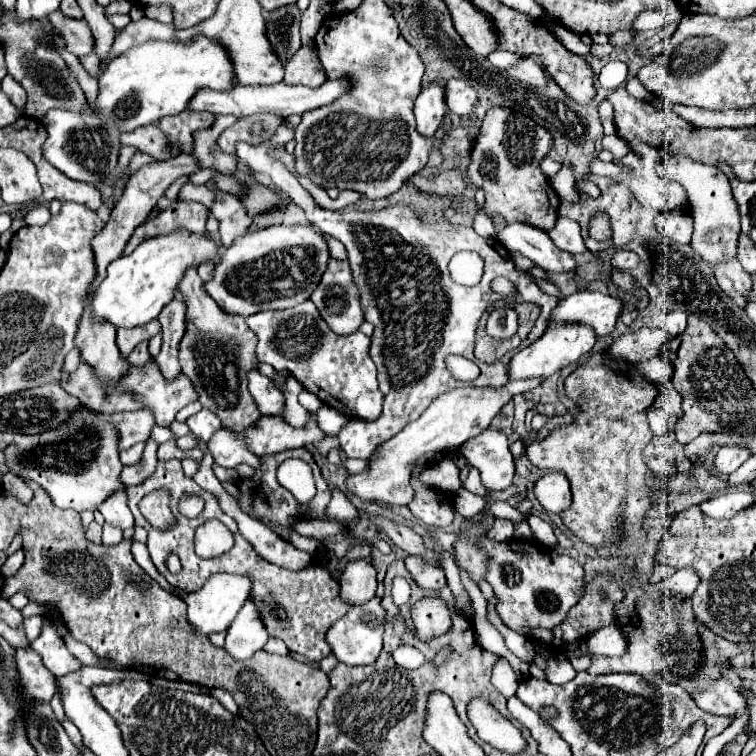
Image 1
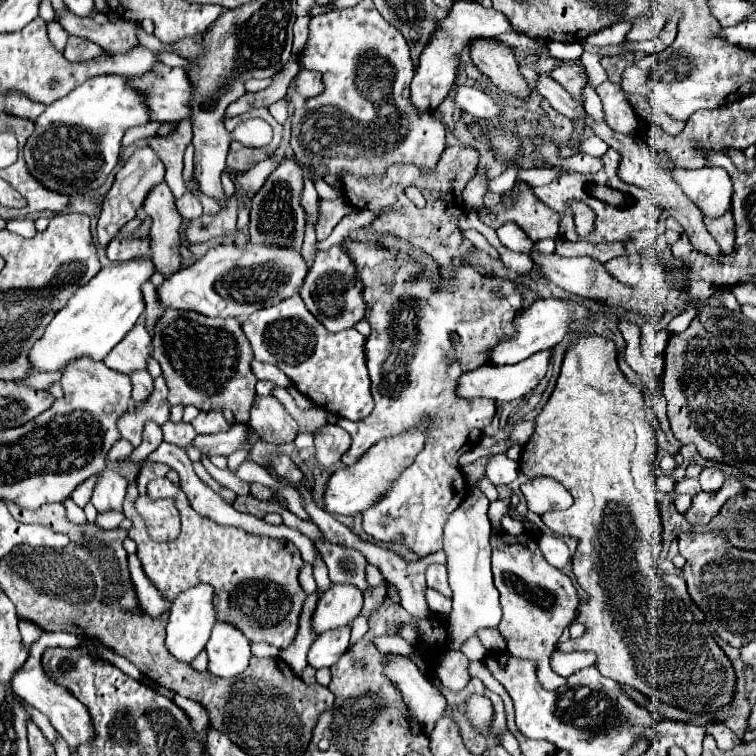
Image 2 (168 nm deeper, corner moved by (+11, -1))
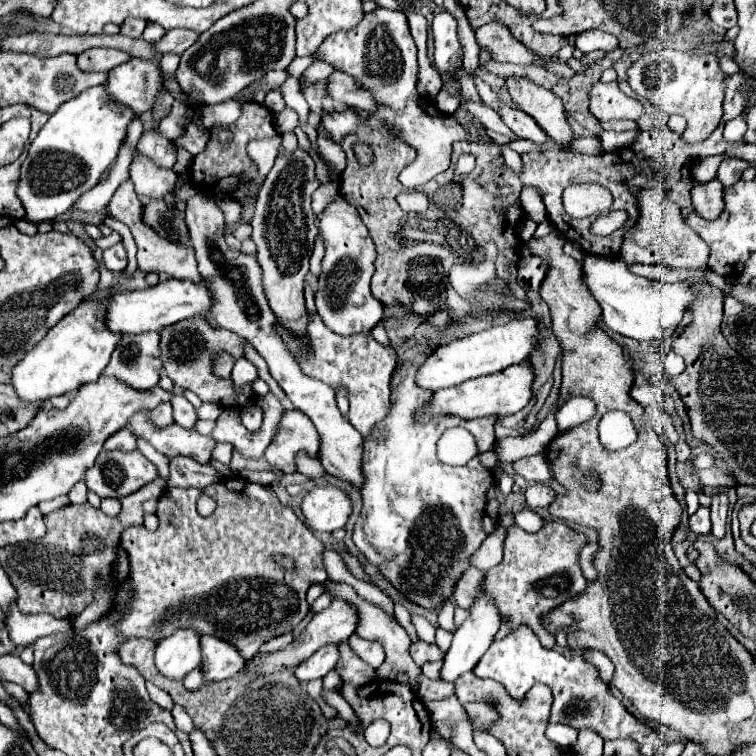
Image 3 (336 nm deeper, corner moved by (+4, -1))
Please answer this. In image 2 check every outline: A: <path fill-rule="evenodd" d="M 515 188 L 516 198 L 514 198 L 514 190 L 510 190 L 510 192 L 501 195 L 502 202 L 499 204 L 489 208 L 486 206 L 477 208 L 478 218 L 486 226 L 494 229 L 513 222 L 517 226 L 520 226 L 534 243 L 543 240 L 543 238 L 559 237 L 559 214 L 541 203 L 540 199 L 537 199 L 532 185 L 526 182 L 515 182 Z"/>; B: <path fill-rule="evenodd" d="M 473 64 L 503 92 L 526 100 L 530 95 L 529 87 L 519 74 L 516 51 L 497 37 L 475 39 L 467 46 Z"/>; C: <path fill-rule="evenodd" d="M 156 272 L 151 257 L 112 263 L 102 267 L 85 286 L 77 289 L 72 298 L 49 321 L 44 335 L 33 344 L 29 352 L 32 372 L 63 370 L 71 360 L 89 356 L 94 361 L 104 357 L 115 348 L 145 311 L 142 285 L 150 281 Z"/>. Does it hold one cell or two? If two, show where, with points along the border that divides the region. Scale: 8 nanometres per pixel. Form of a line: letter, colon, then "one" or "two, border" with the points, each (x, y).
A: one
B: one
C: one

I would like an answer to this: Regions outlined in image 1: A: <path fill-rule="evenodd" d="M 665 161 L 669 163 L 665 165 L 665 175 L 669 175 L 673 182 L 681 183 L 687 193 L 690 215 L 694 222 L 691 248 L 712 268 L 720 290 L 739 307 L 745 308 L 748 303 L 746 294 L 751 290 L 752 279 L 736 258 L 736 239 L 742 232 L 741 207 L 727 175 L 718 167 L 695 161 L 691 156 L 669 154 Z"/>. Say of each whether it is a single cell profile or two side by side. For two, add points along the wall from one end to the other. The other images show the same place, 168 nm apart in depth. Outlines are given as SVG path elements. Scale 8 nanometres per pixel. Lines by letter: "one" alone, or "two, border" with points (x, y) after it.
A: two, border (736, 258), (718, 263), (712, 268)

